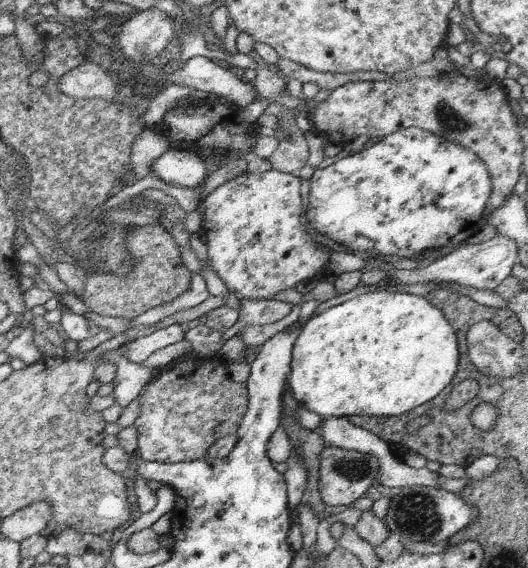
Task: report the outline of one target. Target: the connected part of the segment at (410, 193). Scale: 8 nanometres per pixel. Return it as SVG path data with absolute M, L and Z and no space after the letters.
M404 129L392 134L388 137L384 137L381 141L378 141L376 145L368 146L364 150L359 150L357 153L339 159L332 165L324 164L322 167L317 169L311 178L311 189L310 189L310 203L307 209L306 218L309 224L318 233L326 235L344 245L346 249L353 251L353 254L363 255L398 255L398 257L411 258L416 253L422 253L429 249L436 249L439 251L446 251L446 249L456 248L460 243L467 241L471 235L474 235L483 224L487 223L484 219L482 211L484 211L484 205L486 201L490 199L490 193L492 193L492 181L490 181L490 173L486 169L487 165L484 165L484 161L480 157L476 157L474 151L470 149L464 149L460 147L458 143L452 143L452 141L446 141L442 137L438 137L436 133L428 133L424 129Z

